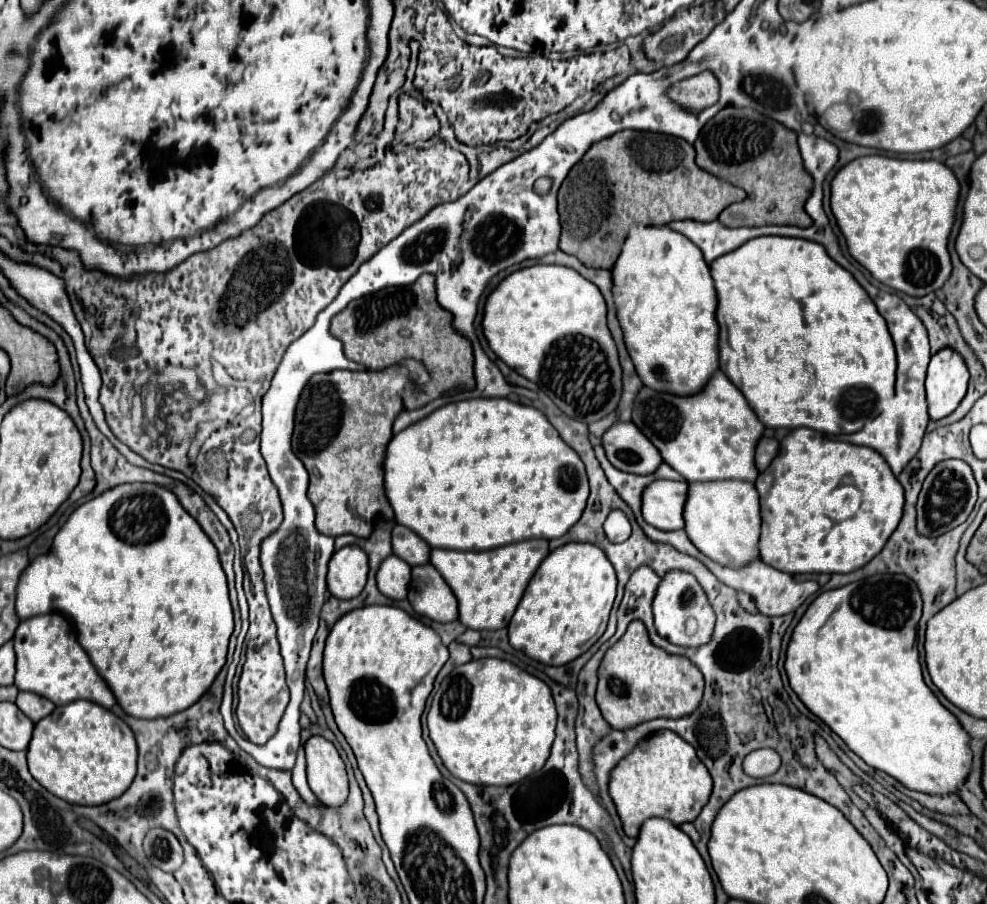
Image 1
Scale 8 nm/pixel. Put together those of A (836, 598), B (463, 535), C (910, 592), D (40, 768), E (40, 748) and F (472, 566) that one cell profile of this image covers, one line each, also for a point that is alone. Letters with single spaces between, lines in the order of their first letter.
A C
B
D E
F

